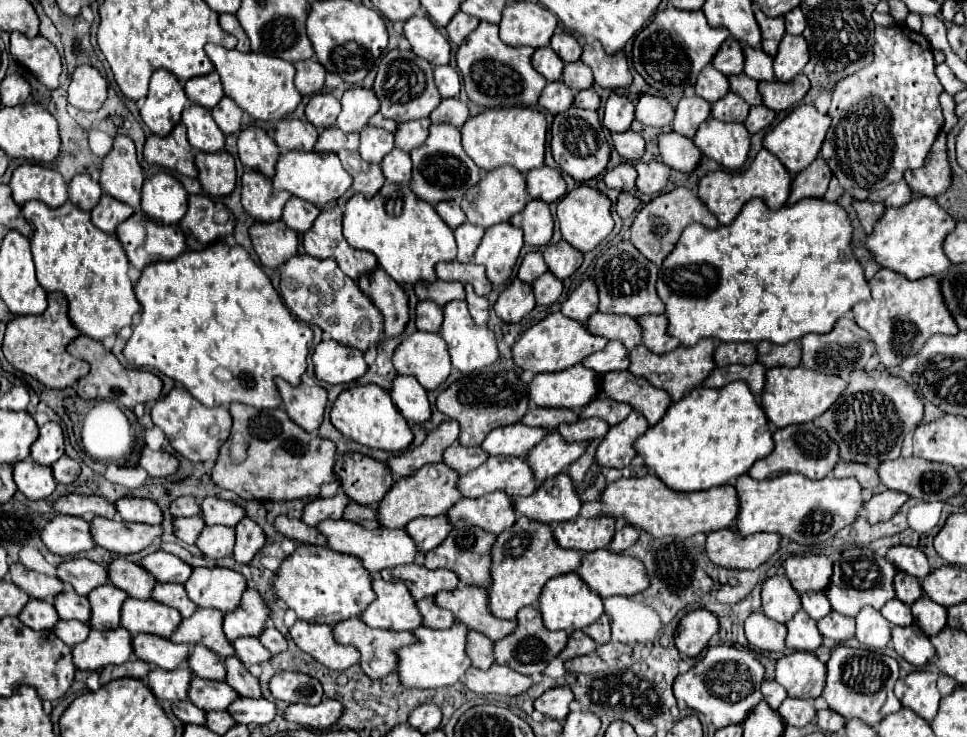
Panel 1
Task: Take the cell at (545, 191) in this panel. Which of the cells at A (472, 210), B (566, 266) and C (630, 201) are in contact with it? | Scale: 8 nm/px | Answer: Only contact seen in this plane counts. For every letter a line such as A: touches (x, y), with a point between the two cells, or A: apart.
A: touches (526, 187)
B: apart
C: apart

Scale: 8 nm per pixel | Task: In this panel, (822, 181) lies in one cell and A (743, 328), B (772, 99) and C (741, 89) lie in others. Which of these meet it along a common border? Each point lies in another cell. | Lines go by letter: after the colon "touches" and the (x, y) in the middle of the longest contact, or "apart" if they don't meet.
A: touches (802, 199)
B: apart
C: apart

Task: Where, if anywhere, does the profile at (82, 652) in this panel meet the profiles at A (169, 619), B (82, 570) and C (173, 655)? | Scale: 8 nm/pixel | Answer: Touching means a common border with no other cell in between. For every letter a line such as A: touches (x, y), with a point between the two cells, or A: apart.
A: touches (125, 629)
B: apart
C: touches (131, 645)

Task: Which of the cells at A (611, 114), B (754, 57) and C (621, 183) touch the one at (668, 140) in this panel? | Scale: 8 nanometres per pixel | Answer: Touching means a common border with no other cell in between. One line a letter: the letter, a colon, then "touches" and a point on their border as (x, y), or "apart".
A: apart
B: apart
C: apart

